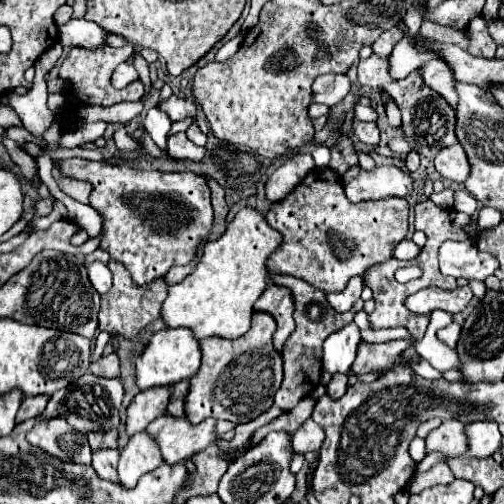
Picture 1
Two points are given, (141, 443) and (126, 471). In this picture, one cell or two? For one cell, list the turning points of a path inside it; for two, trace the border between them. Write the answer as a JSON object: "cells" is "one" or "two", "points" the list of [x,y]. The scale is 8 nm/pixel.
{"cells":"one","points":[[132,451]]}

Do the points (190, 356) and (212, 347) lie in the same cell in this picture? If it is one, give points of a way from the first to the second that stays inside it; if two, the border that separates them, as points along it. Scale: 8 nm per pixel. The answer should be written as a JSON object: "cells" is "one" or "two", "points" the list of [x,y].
{"cells":"two","points":[[189,380],[191,379],[191,377],[195,376],[195,373],[198,373],[199,367],[202,363],[202,351],[200,350],[199,345],[200,340]]}

